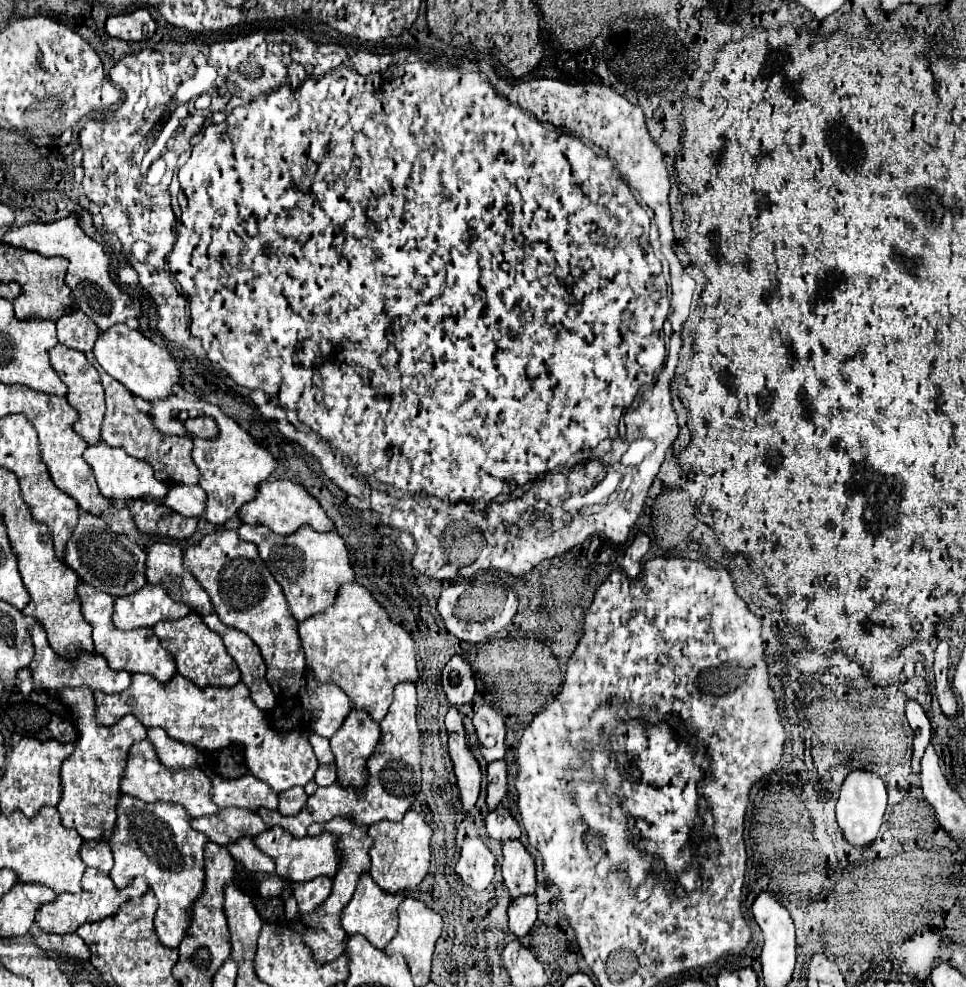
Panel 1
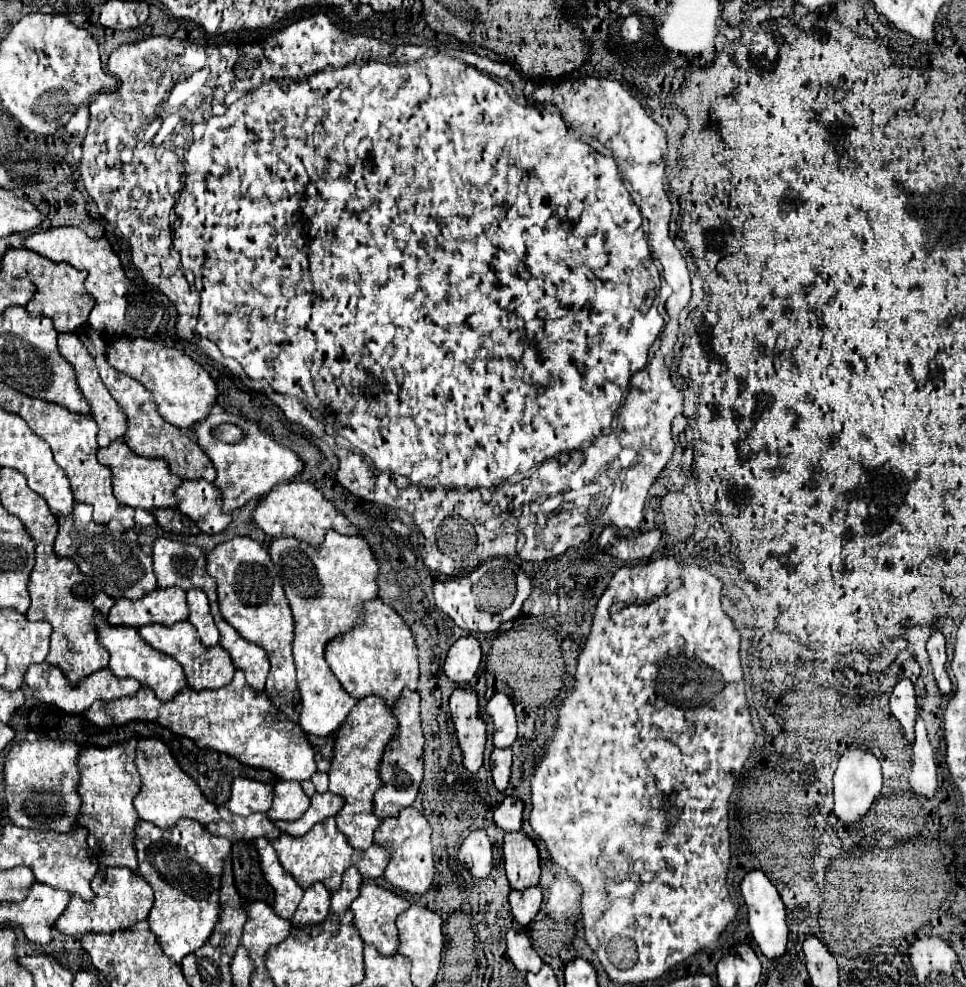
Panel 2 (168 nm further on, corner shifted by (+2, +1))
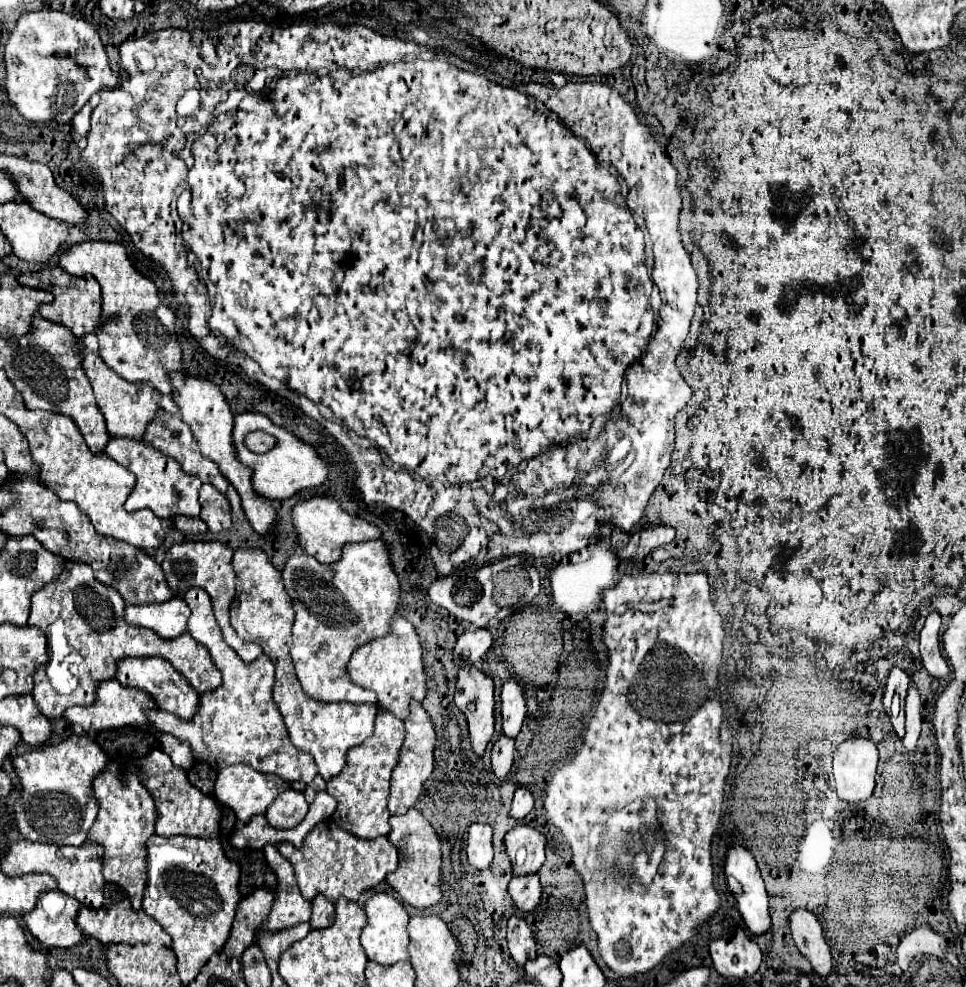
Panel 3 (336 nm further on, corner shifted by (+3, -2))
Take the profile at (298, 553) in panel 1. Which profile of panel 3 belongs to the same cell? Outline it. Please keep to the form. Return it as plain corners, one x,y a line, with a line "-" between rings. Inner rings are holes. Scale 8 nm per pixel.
382,539
368,543
348,543
342,547
342,559
336,565
322,565
310,555
294,555
288,559
282,571
282,579
296,611
290,655
294,659
294,667
304,691
318,701
376,703
376,693
350,681
348,661
358,647
390,633
390,621
400,603
400,581
390,563
386,543

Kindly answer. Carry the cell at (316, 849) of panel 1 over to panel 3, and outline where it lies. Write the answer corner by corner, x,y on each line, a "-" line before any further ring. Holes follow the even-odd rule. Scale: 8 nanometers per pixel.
324,821
316,825
304,839
304,845
296,849
292,843
280,843
278,851
284,859
288,859
296,871
296,879
300,891
308,901
312,901
318,893
326,895
330,901
338,901
340,897
348,901
358,901
360,895
384,881
388,873
392,873
398,865
396,847
388,841
388,837
376,839
360,839
344,829
340,829
334,821

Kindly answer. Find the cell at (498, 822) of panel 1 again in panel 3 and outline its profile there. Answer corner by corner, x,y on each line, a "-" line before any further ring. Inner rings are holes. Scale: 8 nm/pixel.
526,787
516,789
514,793
514,801
512,801
512,809
510,809
510,817
522,821
534,807
534,797

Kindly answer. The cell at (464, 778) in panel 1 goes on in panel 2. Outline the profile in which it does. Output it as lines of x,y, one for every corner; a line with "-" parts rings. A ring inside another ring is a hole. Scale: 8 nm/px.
457,688
449,700
455,734
463,754
463,766
477,774
483,766
483,750
487,740
485,722
477,714
477,694
473,690

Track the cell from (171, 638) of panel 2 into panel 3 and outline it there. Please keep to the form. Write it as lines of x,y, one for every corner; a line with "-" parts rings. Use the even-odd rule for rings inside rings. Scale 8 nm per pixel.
72,561
66,563
66,569
54,581
46,583
32,595
28,625
46,633
50,657
44,665
46,681
34,681
32,697
48,719
60,719
72,705
92,705
96,701
96,685
114,679
116,665
124,657
162,657
170,661
198,693
214,691
222,683
222,675
218,673
208,649
190,633
164,641
152,629
128,625
124,621
124,607
126,603
120,593
96,581
90,565

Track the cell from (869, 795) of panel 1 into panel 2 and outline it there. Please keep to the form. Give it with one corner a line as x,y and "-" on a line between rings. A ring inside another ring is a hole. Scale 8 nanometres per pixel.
863,750
843,752
843,756
839,758
839,764
837,764
837,770
835,770
835,778
833,778
835,816
839,820
843,820
845,824
859,822
869,812
875,798
879,796
881,786
883,786
881,766
879,766
879,760
871,752
863,752

